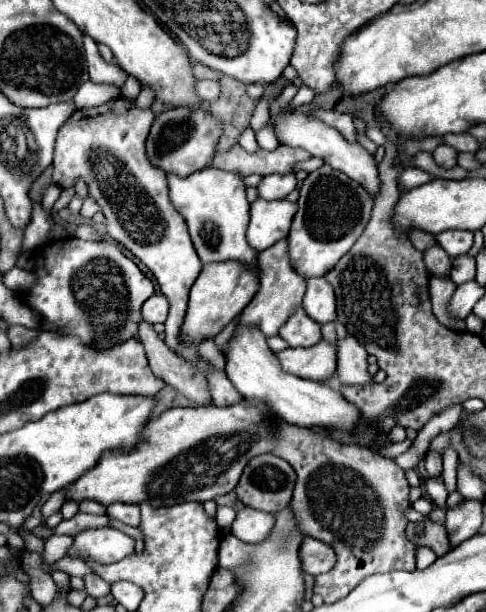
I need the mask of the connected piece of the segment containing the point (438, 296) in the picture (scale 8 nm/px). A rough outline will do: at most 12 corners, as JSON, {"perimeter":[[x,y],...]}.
{"perimeter":[[448,276],[430,278],[434,316],[449,329],[465,331],[464,320],[448,316],[454,294]]}

